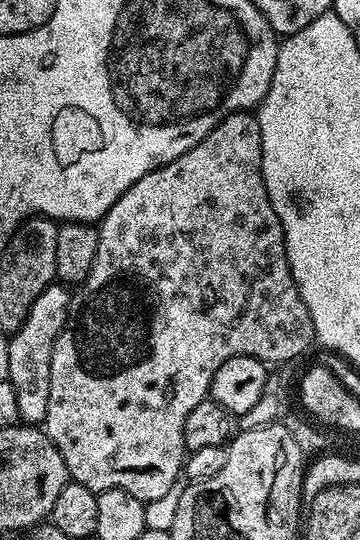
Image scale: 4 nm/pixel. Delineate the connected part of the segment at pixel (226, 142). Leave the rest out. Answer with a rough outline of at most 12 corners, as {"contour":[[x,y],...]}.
{"contour":[[236,111],[99,220],[42,424],[149,503],[314,343]]}

